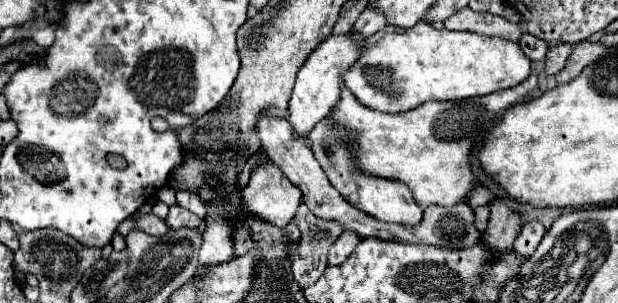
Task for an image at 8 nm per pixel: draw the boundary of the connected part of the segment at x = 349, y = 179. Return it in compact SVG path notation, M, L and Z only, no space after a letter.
M332 113L318 121L314 125L314 131L310 131L308 135L310 141L310 149L316 157L316 161L322 165L324 173L328 175L330 183L342 193L342 197L362 209L364 213L386 221L386 223L400 223L400 225L414 225L422 219L424 207L414 203L412 199L412 191L402 183L402 181L394 181L394 179L382 179L376 175L366 175L364 171L360 171L356 167L356 151L358 151L358 141L356 139L344 139L342 133L338 131L338 125L334 125L334 117Z

